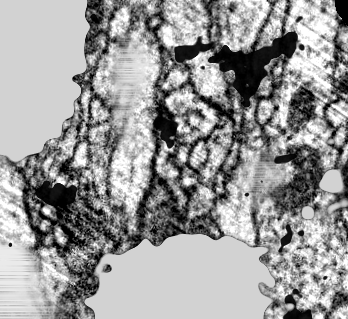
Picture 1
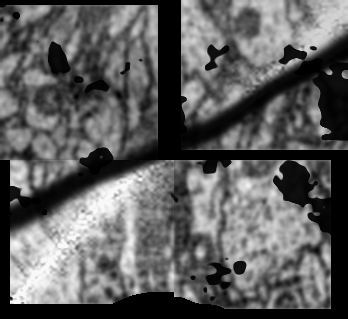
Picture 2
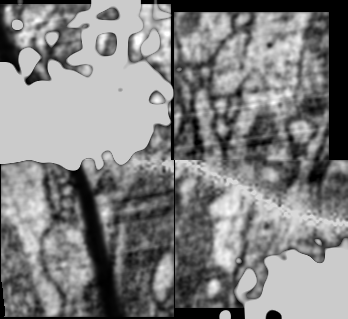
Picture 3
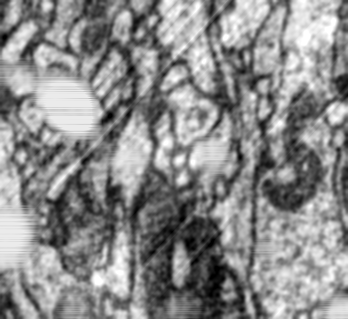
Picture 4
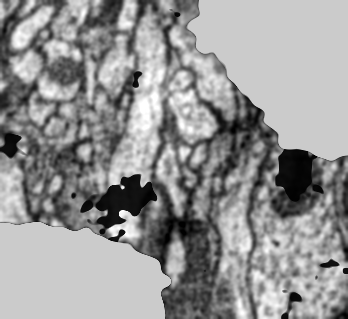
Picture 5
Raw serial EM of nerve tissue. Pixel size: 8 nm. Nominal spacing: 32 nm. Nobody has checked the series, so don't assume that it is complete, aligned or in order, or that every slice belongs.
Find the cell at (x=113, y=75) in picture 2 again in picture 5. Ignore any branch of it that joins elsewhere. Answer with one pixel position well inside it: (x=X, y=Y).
(x=128, y=16)

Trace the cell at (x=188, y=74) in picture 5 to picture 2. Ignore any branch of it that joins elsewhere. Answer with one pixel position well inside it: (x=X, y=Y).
(x=193, y=91)

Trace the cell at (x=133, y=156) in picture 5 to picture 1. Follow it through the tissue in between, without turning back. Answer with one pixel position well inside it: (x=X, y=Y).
(x=130, y=169)

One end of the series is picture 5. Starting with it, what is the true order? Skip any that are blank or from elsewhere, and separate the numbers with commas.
5, 1, 4, 3, 2

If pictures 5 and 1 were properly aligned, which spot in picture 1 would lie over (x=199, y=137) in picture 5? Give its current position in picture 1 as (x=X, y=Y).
(x=198, y=136)

